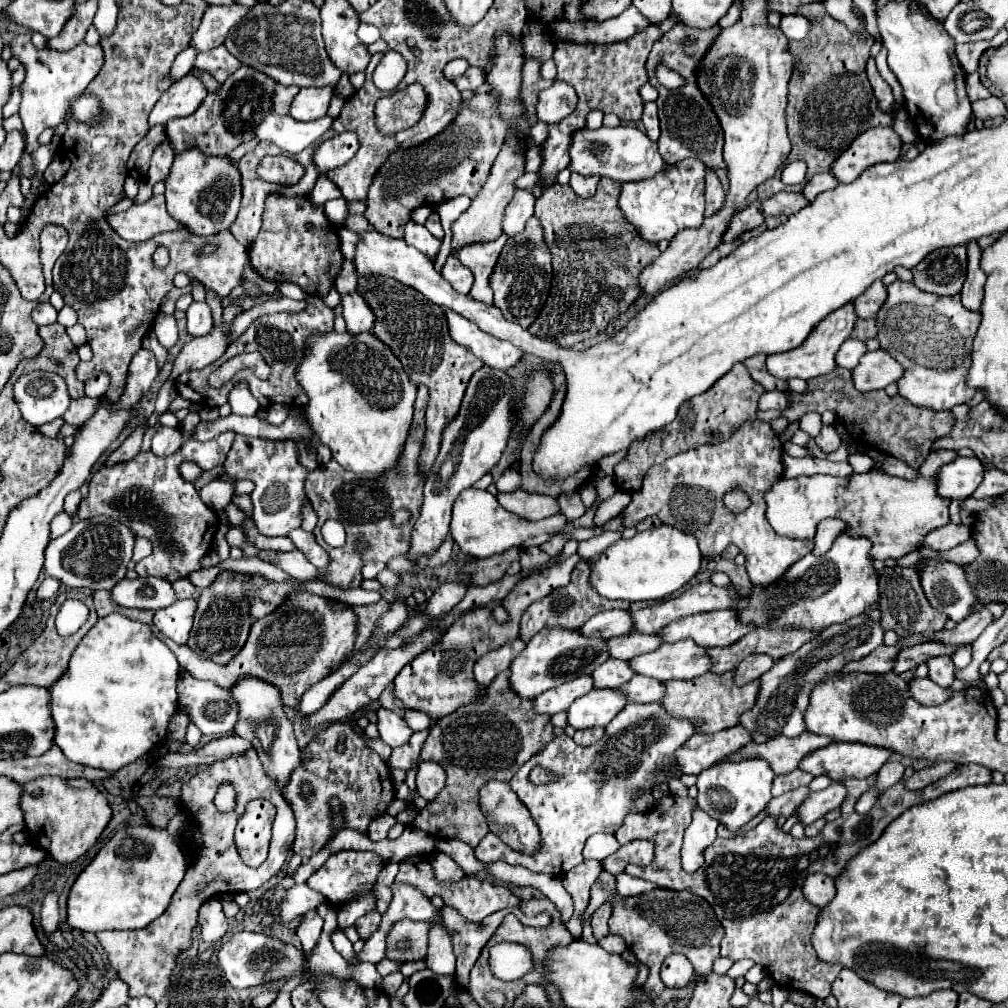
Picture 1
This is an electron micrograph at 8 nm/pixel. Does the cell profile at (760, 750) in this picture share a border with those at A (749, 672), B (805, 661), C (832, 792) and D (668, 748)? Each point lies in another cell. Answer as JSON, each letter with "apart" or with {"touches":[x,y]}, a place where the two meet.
{"A":"apart","B":{"touches":[776,737]},"C":"apart","D":"apart"}

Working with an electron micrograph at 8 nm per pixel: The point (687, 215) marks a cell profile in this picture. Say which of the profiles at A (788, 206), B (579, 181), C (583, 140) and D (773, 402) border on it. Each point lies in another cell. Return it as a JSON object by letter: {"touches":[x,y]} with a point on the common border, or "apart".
{"A":"apart","B":"apart","C":{"touches":[645,178]},"D":"apart"}

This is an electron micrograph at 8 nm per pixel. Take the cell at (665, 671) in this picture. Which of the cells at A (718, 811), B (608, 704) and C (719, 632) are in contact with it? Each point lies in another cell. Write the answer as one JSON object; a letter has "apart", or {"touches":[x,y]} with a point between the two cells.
{"A":"apart","B":"apart","C":{"touches":[684,639]}}

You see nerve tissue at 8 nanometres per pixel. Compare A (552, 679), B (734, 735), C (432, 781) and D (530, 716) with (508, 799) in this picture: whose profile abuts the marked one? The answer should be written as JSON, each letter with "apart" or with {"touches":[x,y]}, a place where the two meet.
{"A":"apart","B":"apart","C":"apart","D":{"touches":[479,800]}}

